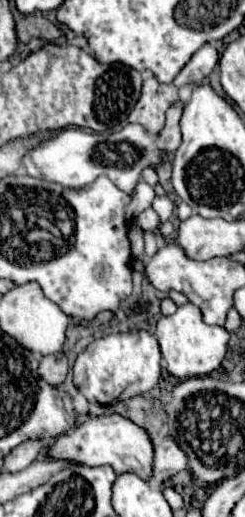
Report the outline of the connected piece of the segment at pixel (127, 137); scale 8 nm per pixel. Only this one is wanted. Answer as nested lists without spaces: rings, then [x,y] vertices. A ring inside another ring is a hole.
[[[178,101],[176,105],[170,107],[166,125],[158,135],[150,135],[142,125],[136,125],[136,123],[126,125],[124,129],[122,129],[122,123],[118,123],[116,127],[103,133],[78,127],[62,129],[54,137],[46,139],[40,147],[26,153],[24,169],[30,177],[54,181],[72,189],[82,189],[94,183],[94,179],[98,179],[100,175],[106,175],[120,191],[134,195],[134,187],[140,181],[142,169],[160,163],[164,155],[170,155],[178,149],[182,141],[180,127],[178,127],[180,115],[182,115],[182,103]]]

